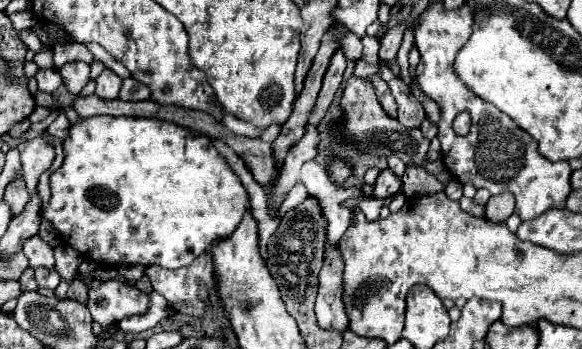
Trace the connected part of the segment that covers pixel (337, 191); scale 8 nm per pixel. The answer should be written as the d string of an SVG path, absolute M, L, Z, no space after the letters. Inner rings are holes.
M307 161L303 165L301 181L307 187L309 195L313 195L321 201L323 215L329 221L327 241L329 241L329 245L337 245L337 241L343 237L343 233L347 231L347 227L351 223L349 201L351 201L351 197L357 197L357 193L361 189L359 187L339 187L339 185L335 185L329 179L325 167L319 165L317 161Z

